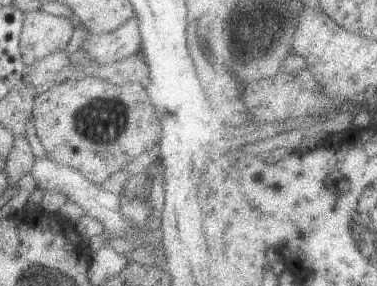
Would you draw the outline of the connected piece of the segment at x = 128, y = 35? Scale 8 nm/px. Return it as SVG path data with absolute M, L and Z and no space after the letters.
M131 18L129 22L125 22L119 30L115 30L111 34L87 34L87 36L83 37L81 49L98 66L113 65L133 57L135 52L139 50L137 20Z

